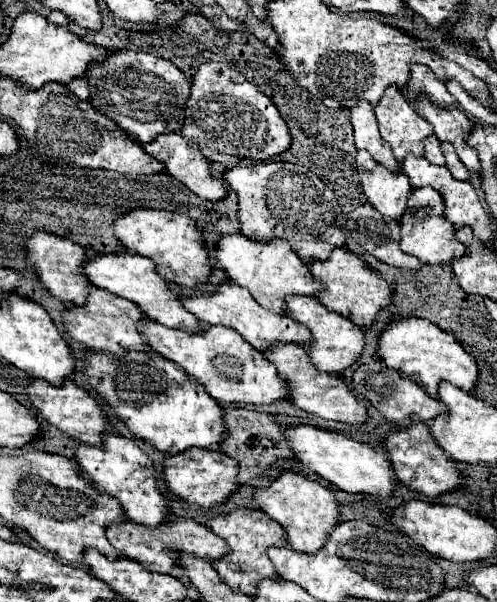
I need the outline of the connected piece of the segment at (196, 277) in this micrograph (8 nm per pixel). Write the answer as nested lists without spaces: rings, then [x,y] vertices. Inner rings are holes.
[[[139,208],[139,210],[133,210],[131,214],[117,218],[115,234],[129,252],[151,258],[157,264],[159,274],[167,282],[173,282],[185,288],[199,288],[201,284],[209,282],[211,262],[205,252],[205,238],[203,238],[203,232],[195,226],[195,222],[187,214]]]

